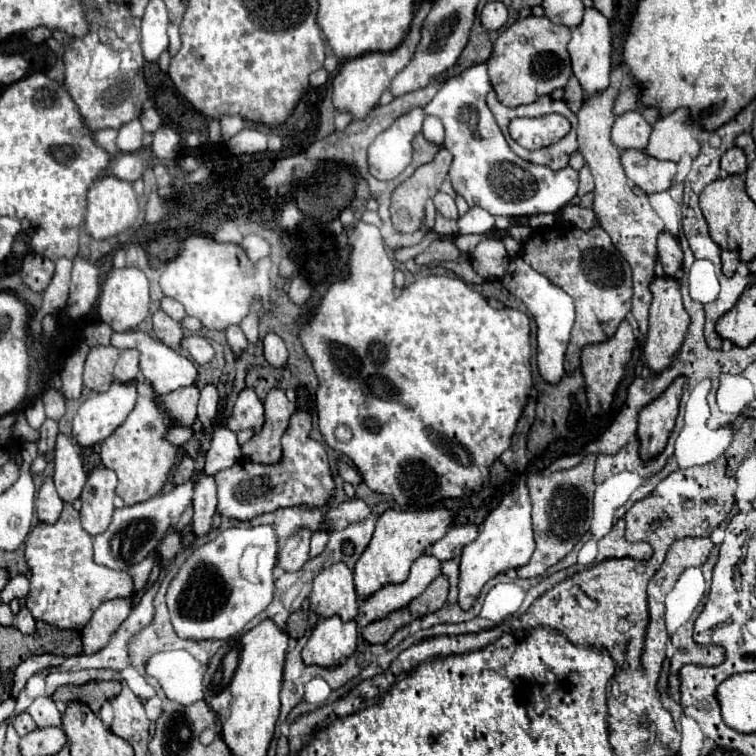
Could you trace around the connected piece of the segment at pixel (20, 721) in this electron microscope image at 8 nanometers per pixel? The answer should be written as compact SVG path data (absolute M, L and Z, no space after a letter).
M19 713L19 715L13 719L13 727L15 727L15 731L17 731L19 737L23 737L23 735L27 735L29 731L37 729L37 725L35 725L35 721L33 721L33 717L31 717L29 713Z

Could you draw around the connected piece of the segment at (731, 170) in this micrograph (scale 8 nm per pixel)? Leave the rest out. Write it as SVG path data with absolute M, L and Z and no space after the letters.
M731 147L729 151L725 151L721 157L721 169L727 171L729 175L745 173L745 169L747 169L745 151L741 147Z

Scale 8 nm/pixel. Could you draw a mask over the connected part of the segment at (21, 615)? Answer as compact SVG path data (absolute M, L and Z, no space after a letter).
M21 607L21 611L17 613L17 623L15 623L15 627L17 627L21 633L25 633L25 635L29 635L29 633L35 631L35 619L33 619L33 615L29 613L27 607Z

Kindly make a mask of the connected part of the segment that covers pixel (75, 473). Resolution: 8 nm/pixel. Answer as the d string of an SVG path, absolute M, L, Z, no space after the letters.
M59 435L55 449L55 487L63 501L73 503L85 487L85 471L77 447Z

